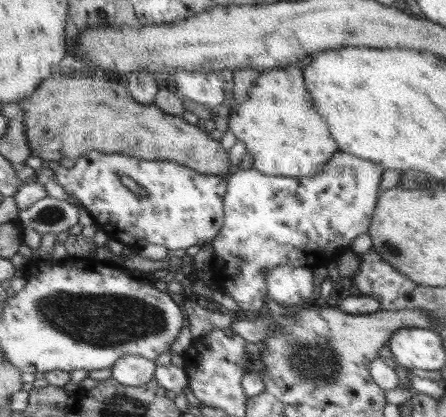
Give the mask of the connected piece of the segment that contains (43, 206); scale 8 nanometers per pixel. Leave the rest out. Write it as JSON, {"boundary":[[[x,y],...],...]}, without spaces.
{"boundary":[[[46,196],[17,215],[24,228],[44,235],[60,235],[78,222],[78,208],[66,200]]]}

